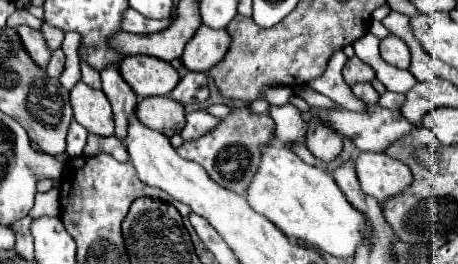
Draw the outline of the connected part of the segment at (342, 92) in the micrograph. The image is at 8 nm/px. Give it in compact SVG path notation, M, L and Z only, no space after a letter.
M335 51L335 53L331 55L331 59L329 59L327 71L325 71L321 77L313 79L309 85L311 85L317 93L327 95L329 99L337 101L337 103L339 103L341 107L345 107L345 109L363 111L363 109L367 109L367 105L353 95L351 87L349 87L349 85L343 81L343 77L341 77L341 69L343 69L345 63L347 63L347 55L345 55L343 51Z

